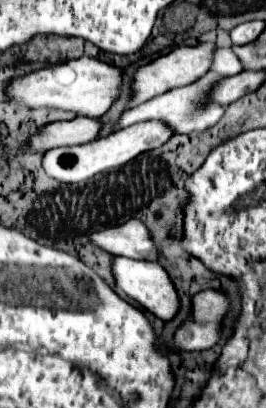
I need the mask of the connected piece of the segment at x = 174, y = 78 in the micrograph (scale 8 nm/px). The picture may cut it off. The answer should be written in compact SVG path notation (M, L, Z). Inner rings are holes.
M202 42L198 46L182 46L182 48L176 48L172 50L170 54L150 62L148 66L142 66L136 74L134 74L134 80L132 80L132 100L130 100L130 108L158 96L158 94L164 94L166 90L172 90L172 88L178 88L178 86L186 86L186 84L192 84L196 82L202 74L206 74L212 66L212 60L214 60L214 52L216 52L216 46L212 42Z

